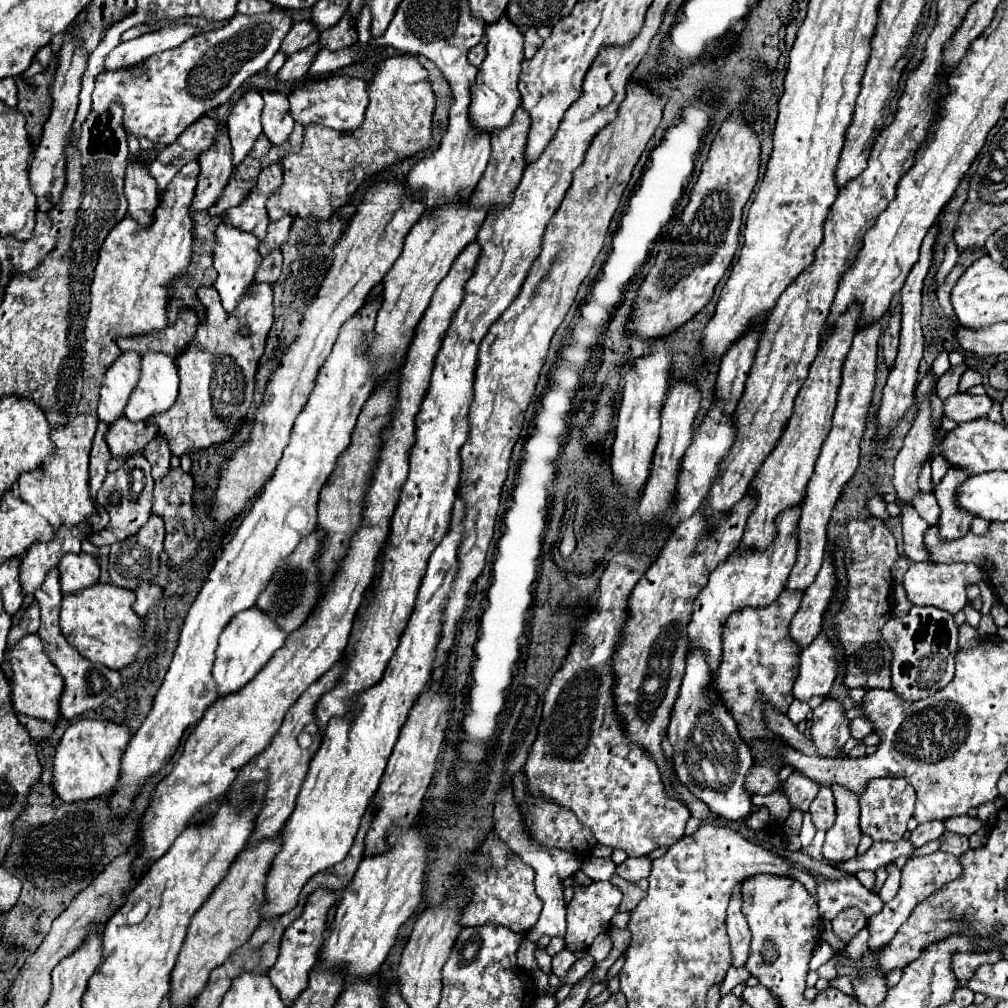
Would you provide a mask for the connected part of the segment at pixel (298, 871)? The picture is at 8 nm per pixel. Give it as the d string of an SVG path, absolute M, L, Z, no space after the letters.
M456 499L450 529L442 543L436 547L436 551L430 555L428 571L422 579L414 613L400 637L400 645L394 651L394 657L390 659L382 681L358 697L358 703L352 707L348 717L332 719L328 723L326 737L318 753L310 761L308 775L296 797L296 809L284 825L282 847L276 853L266 875L266 897L264 905L260 907L262 919L272 919L276 915L292 911L298 903L298 895L304 883L312 875L340 863L354 843L360 819L370 807L370 799L374 797L380 785L386 761L398 739L398 733L406 723L416 697L430 679L436 643L440 641L440 619L444 615L444 607L452 591L452 581L458 573L456 553L462 537L460 519L462 501Z

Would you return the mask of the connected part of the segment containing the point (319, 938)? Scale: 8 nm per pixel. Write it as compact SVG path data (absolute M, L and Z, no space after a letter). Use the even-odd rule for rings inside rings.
M316 891L316 895L308 897L300 919L296 919L284 931L278 961L268 971L268 977L270 977L272 985L276 985L282 1001L286 1001L286 1003L296 1001L298 995L304 991L304 987L308 987L308 973L312 971L312 967L318 961L318 949L324 941L324 931L326 931L326 915L328 915L328 909L334 905L334 901L336 901L334 891Z

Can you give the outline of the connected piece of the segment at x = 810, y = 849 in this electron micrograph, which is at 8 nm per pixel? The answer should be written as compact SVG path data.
M816 831L816 837L814 837L814 841L804 849L804 853L806 855L810 855L812 859L816 859L816 861L820 861L820 863L826 863L826 865L830 865L826 859L824 859L824 855L822 855L822 843L824 843L824 831Z

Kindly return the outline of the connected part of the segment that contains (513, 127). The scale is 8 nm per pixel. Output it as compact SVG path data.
M518 107L512 123L504 131L492 131L490 161L488 161L488 167L486 167L480 183L476 185L476 191L470 197L470 201L474 205L494 203L492 205L492 209L494 209L498 203L508 203L512 199L512 193L518 187L518 183L522 179L522 171L526 167L526 163L524 163L524 143L526 143L526 139L528 139L528 113L522 107Z

